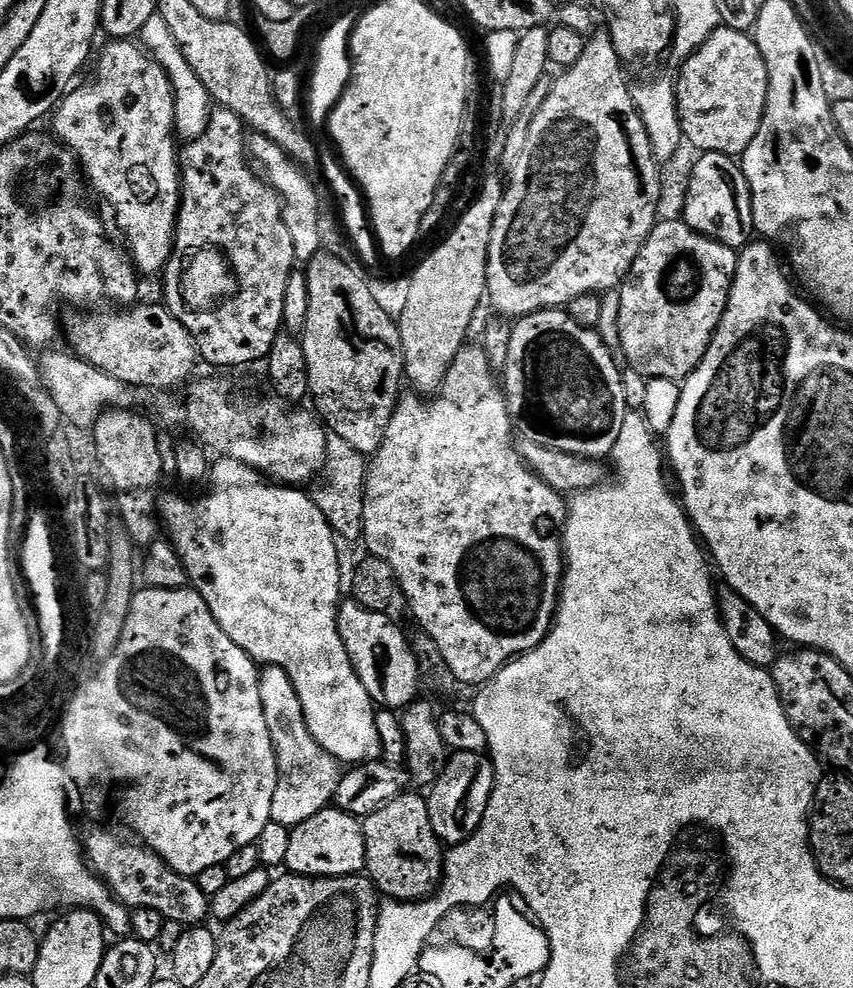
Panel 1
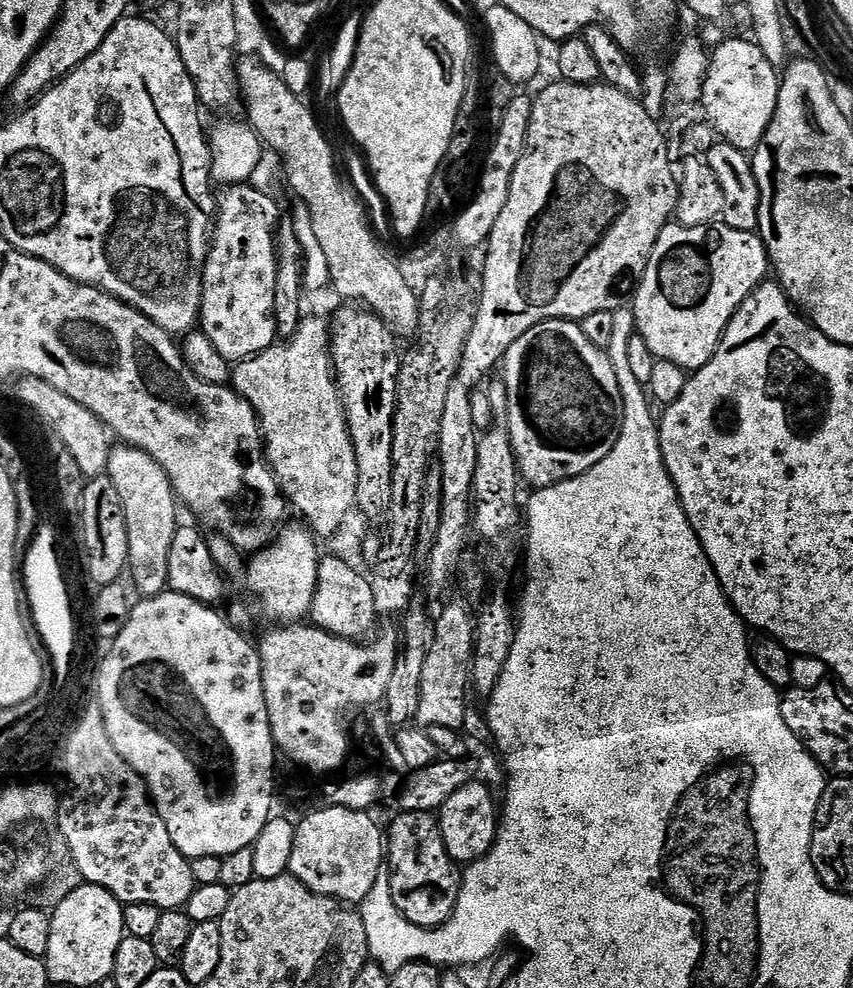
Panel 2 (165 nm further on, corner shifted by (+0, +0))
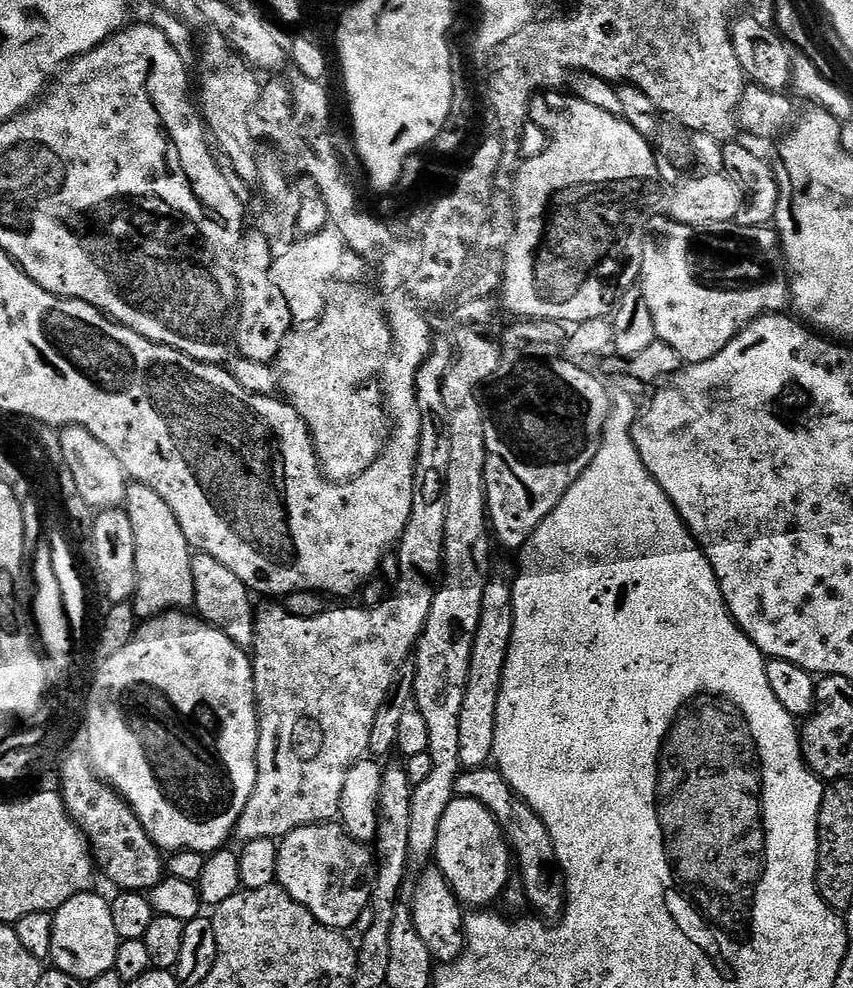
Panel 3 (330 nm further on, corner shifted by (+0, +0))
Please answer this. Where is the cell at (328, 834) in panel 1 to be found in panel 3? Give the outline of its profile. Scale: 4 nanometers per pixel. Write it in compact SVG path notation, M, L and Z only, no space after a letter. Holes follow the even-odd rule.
M336 822L311 824L294 830L279 841L274 865L274 876L279 887L290 894L303 908L308 908L328 928L355 929L359 915L371 905L375 886L376 862L373 853L363 843L354 839L343 826Z

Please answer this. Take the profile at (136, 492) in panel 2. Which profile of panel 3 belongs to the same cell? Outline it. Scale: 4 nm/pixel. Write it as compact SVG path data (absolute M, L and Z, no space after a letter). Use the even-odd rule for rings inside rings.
M129 483L126 497L126 511L130 526L134 526L134 550L136 551L136 595L134 607L141 621L151 620L173 610L188 610L195 605L194 570L192 558L194 549L189 544L174 510L162 502L154 490L144 484Z

